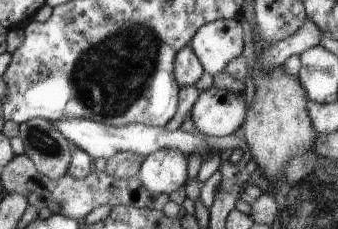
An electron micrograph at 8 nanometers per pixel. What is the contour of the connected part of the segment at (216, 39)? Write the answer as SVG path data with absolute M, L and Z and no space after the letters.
M217 19L202 26L190 45L203 65L204 72L216 75L237 57L243 57L245 40L238 19Z

